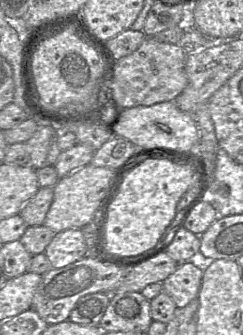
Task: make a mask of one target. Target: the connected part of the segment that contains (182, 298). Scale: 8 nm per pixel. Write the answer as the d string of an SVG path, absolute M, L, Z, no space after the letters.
M200 260L180 263L162 282L162 292L172 299L178 310L183 309L198 297L202 277L203 263Z

